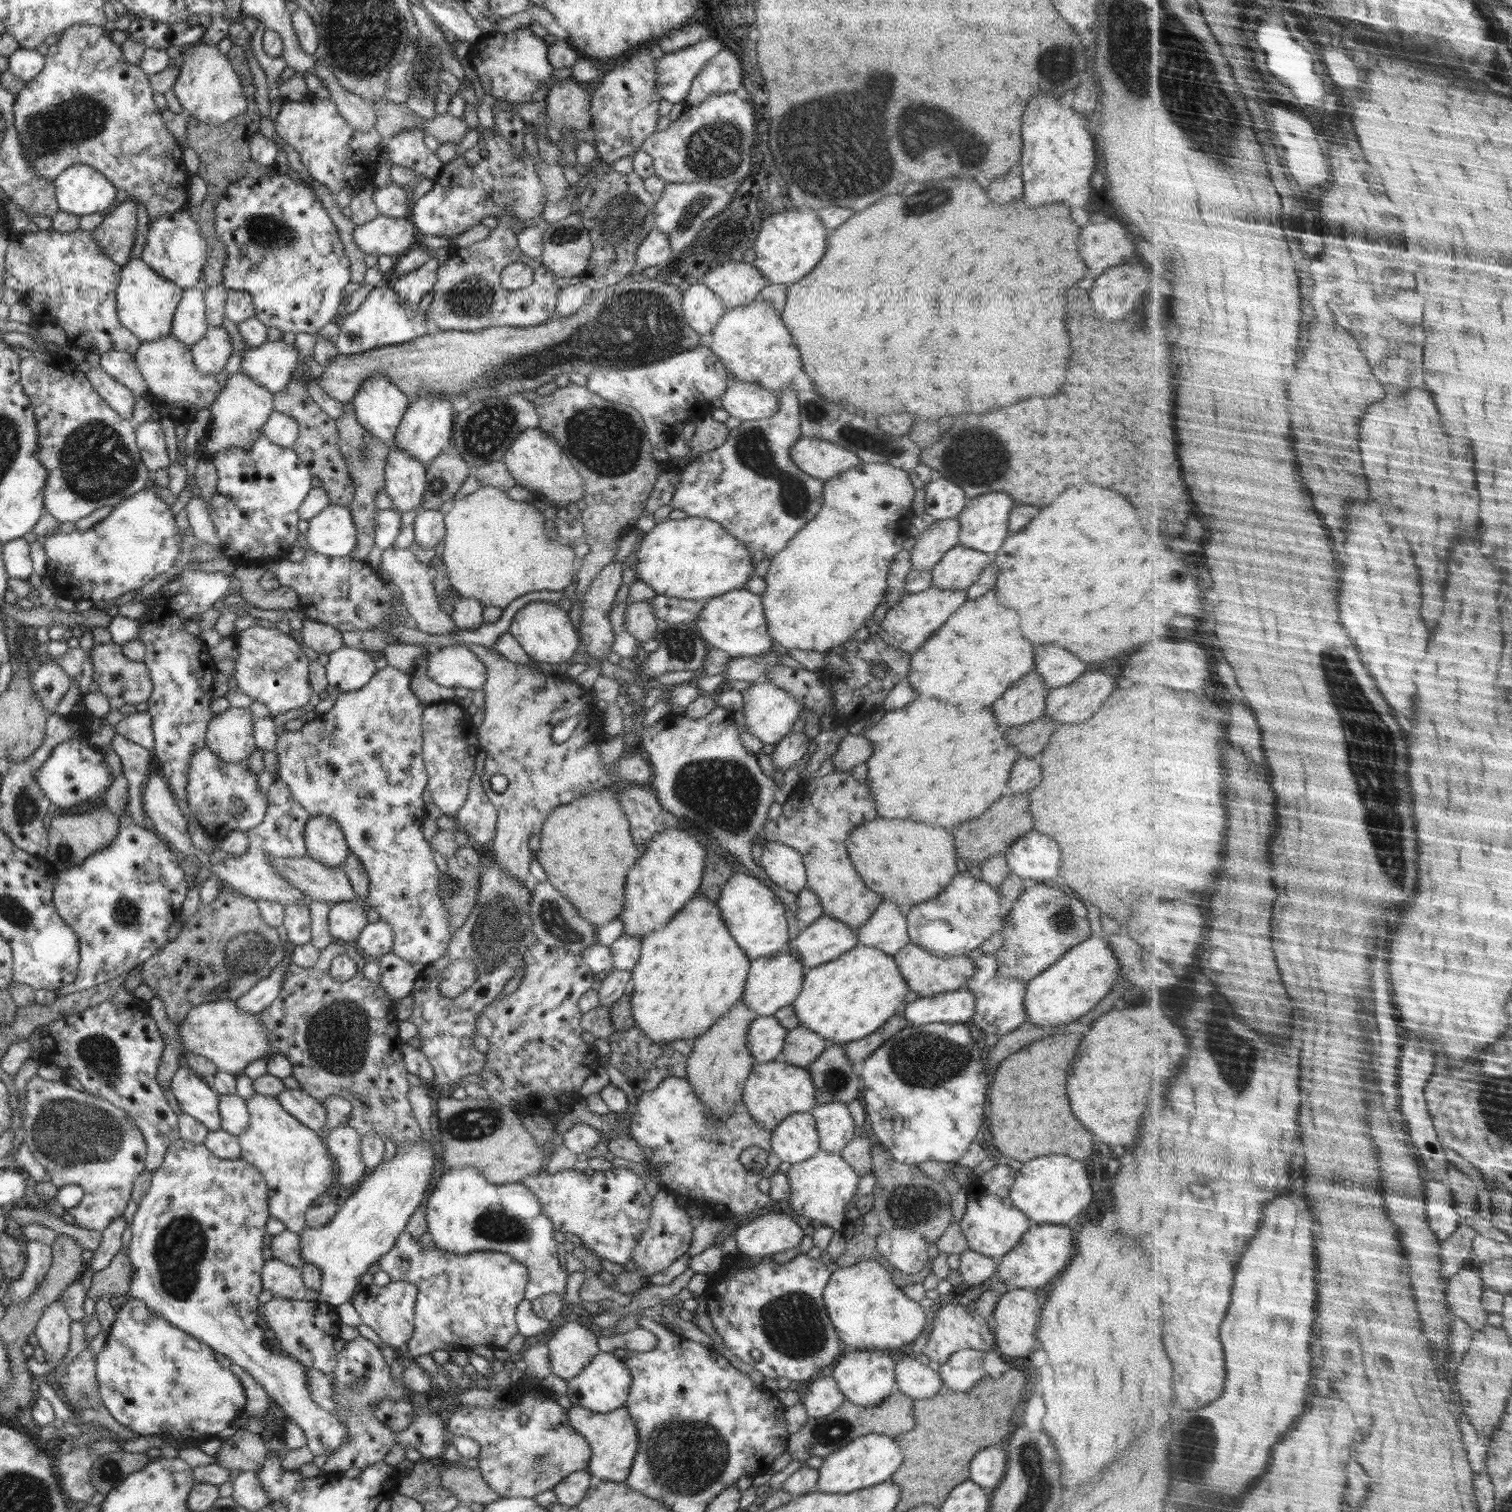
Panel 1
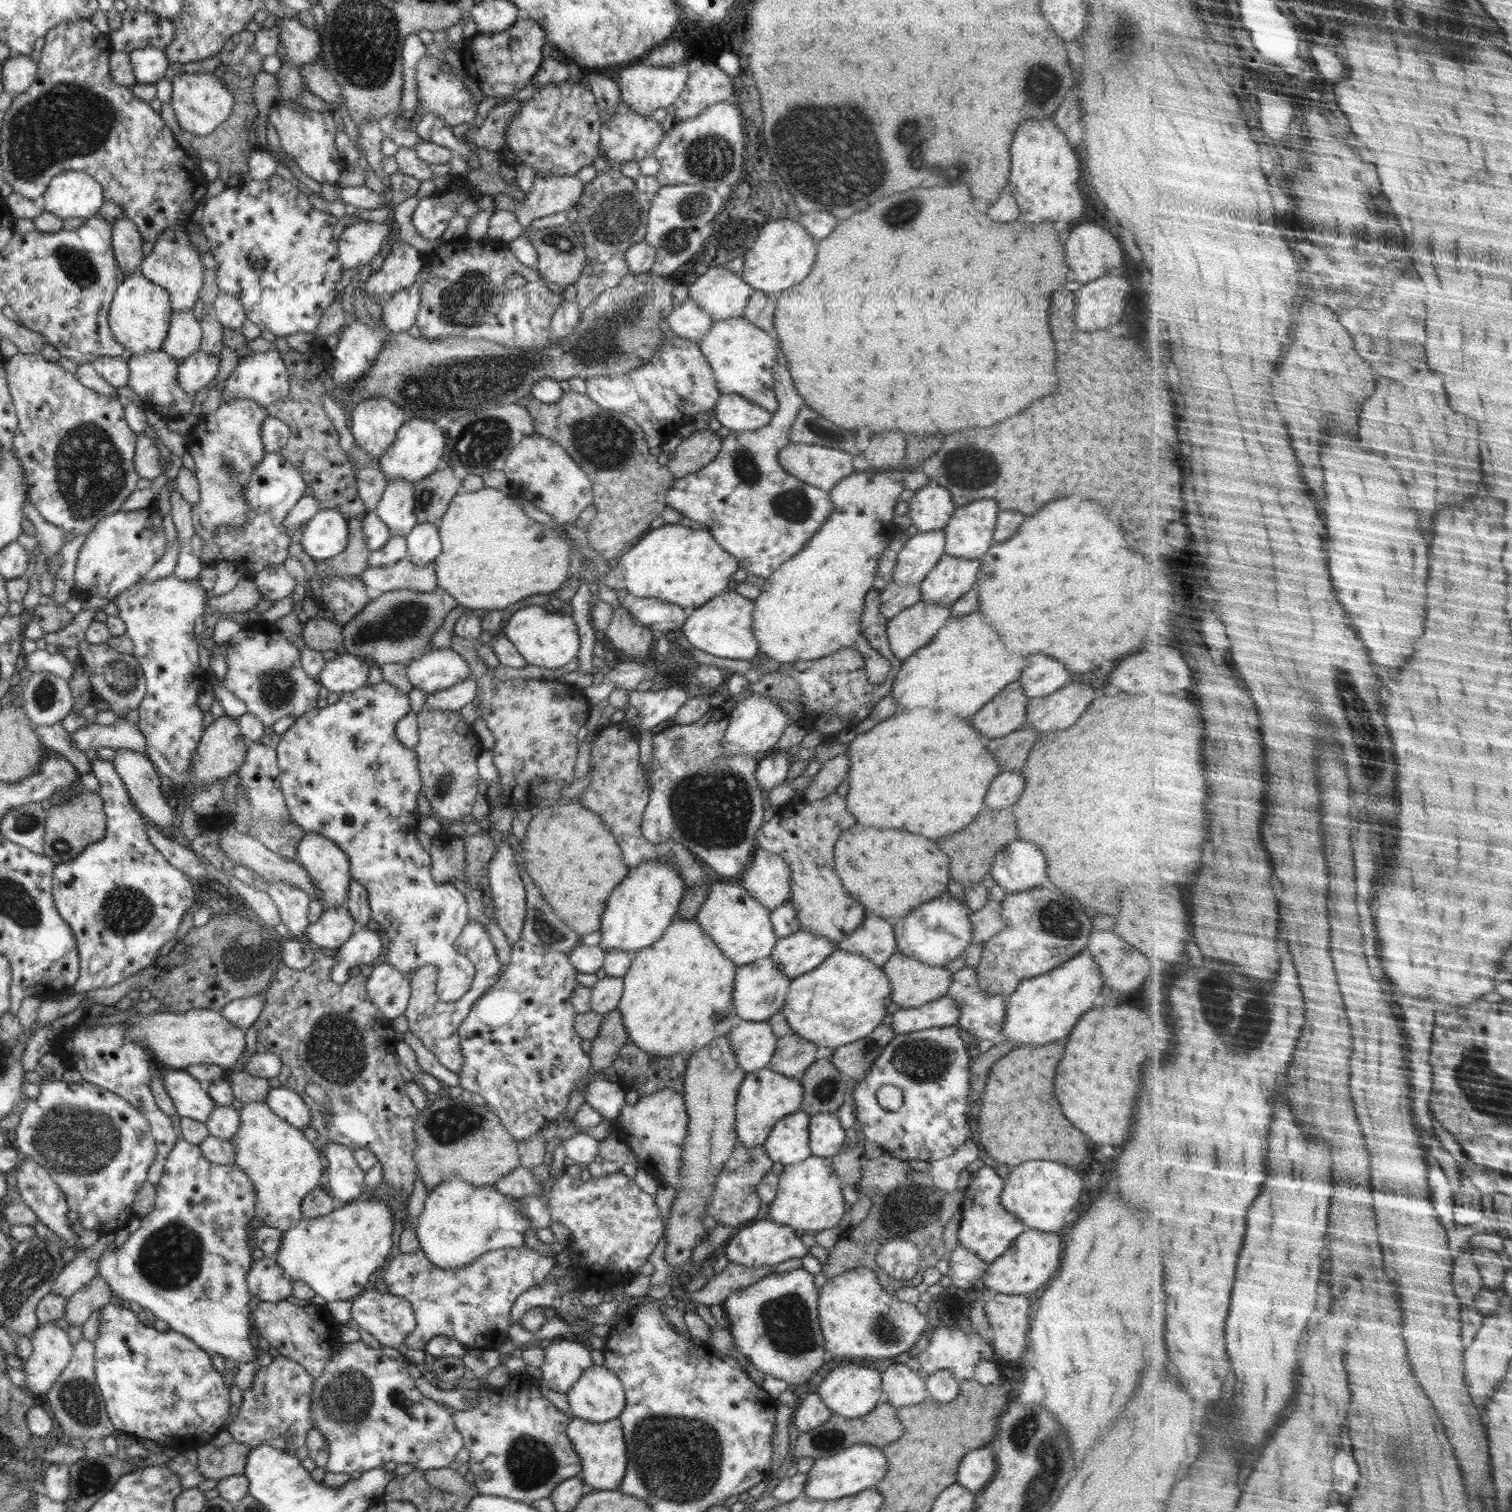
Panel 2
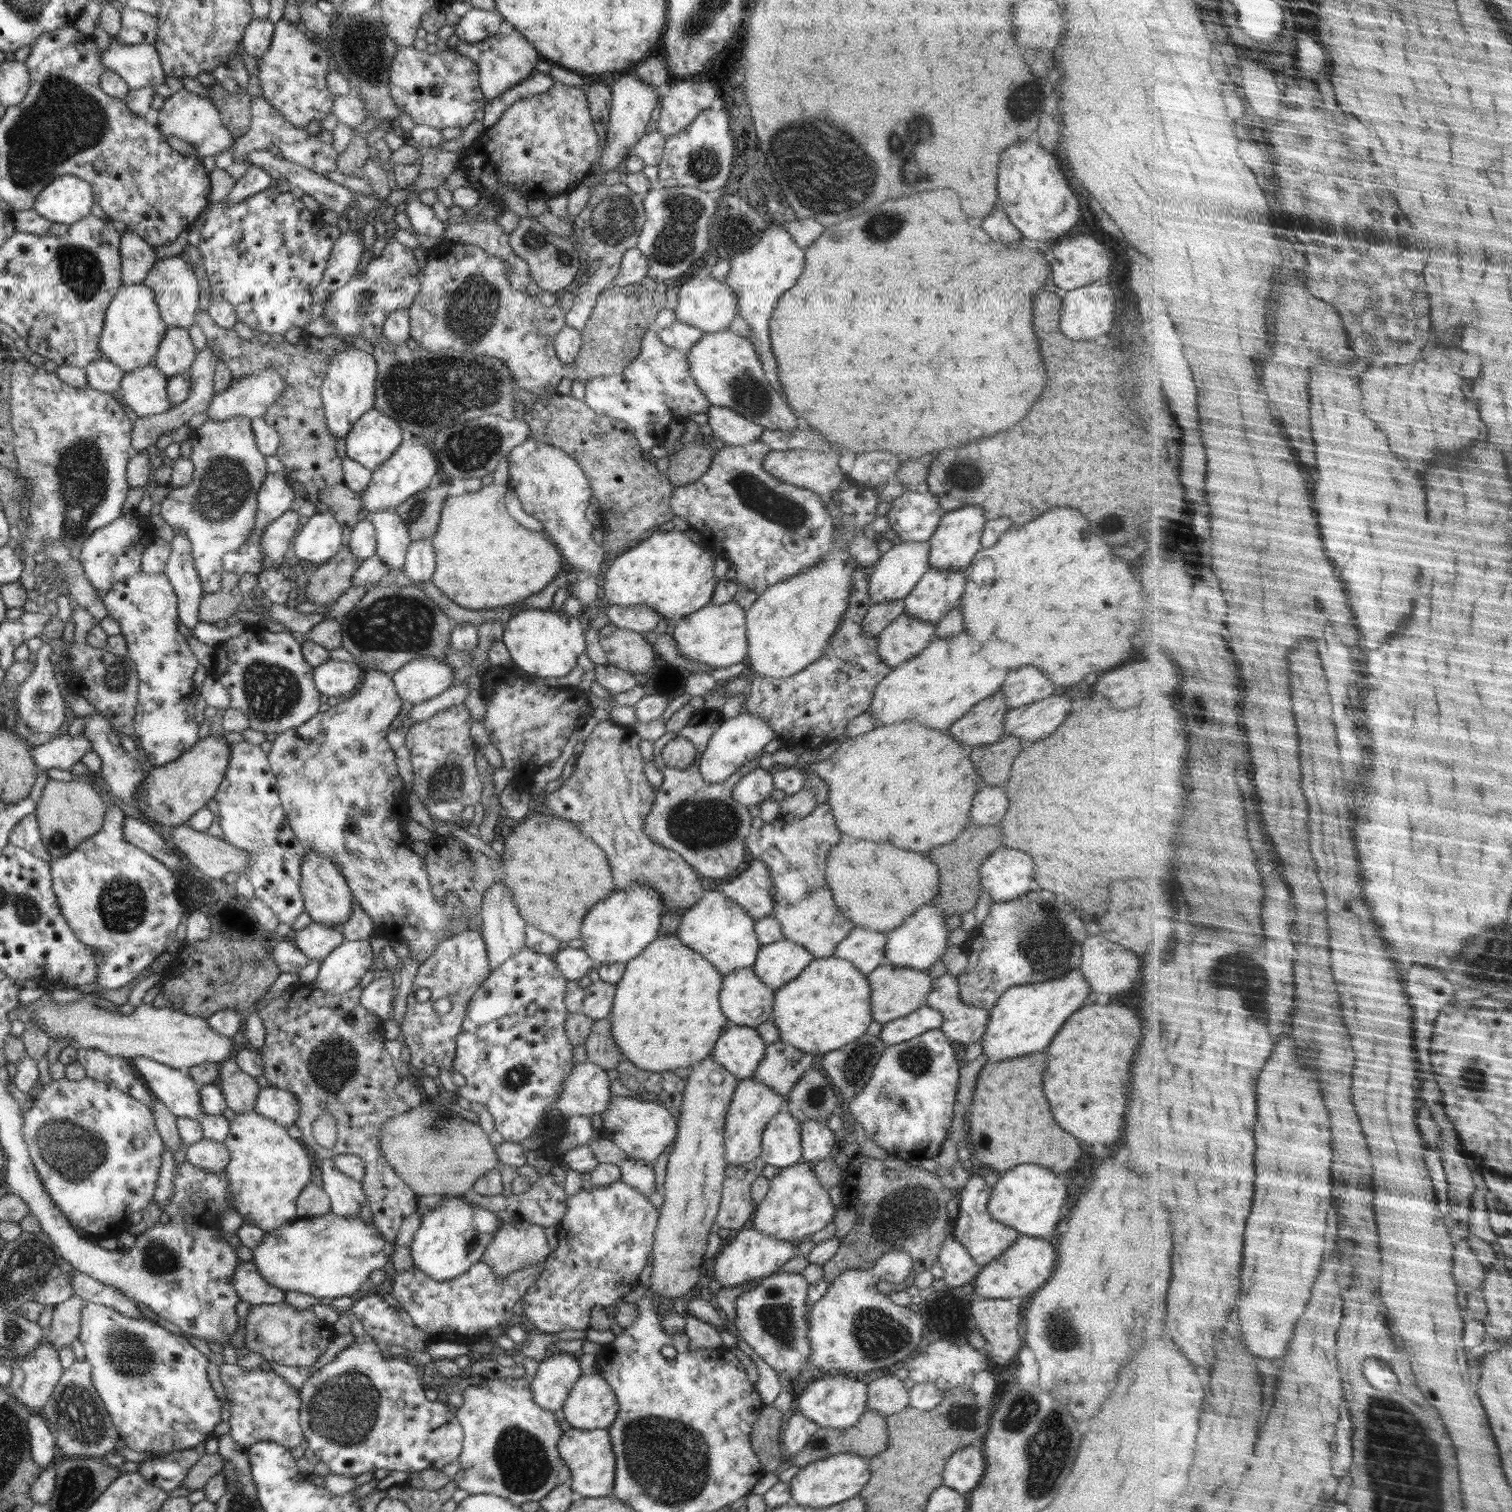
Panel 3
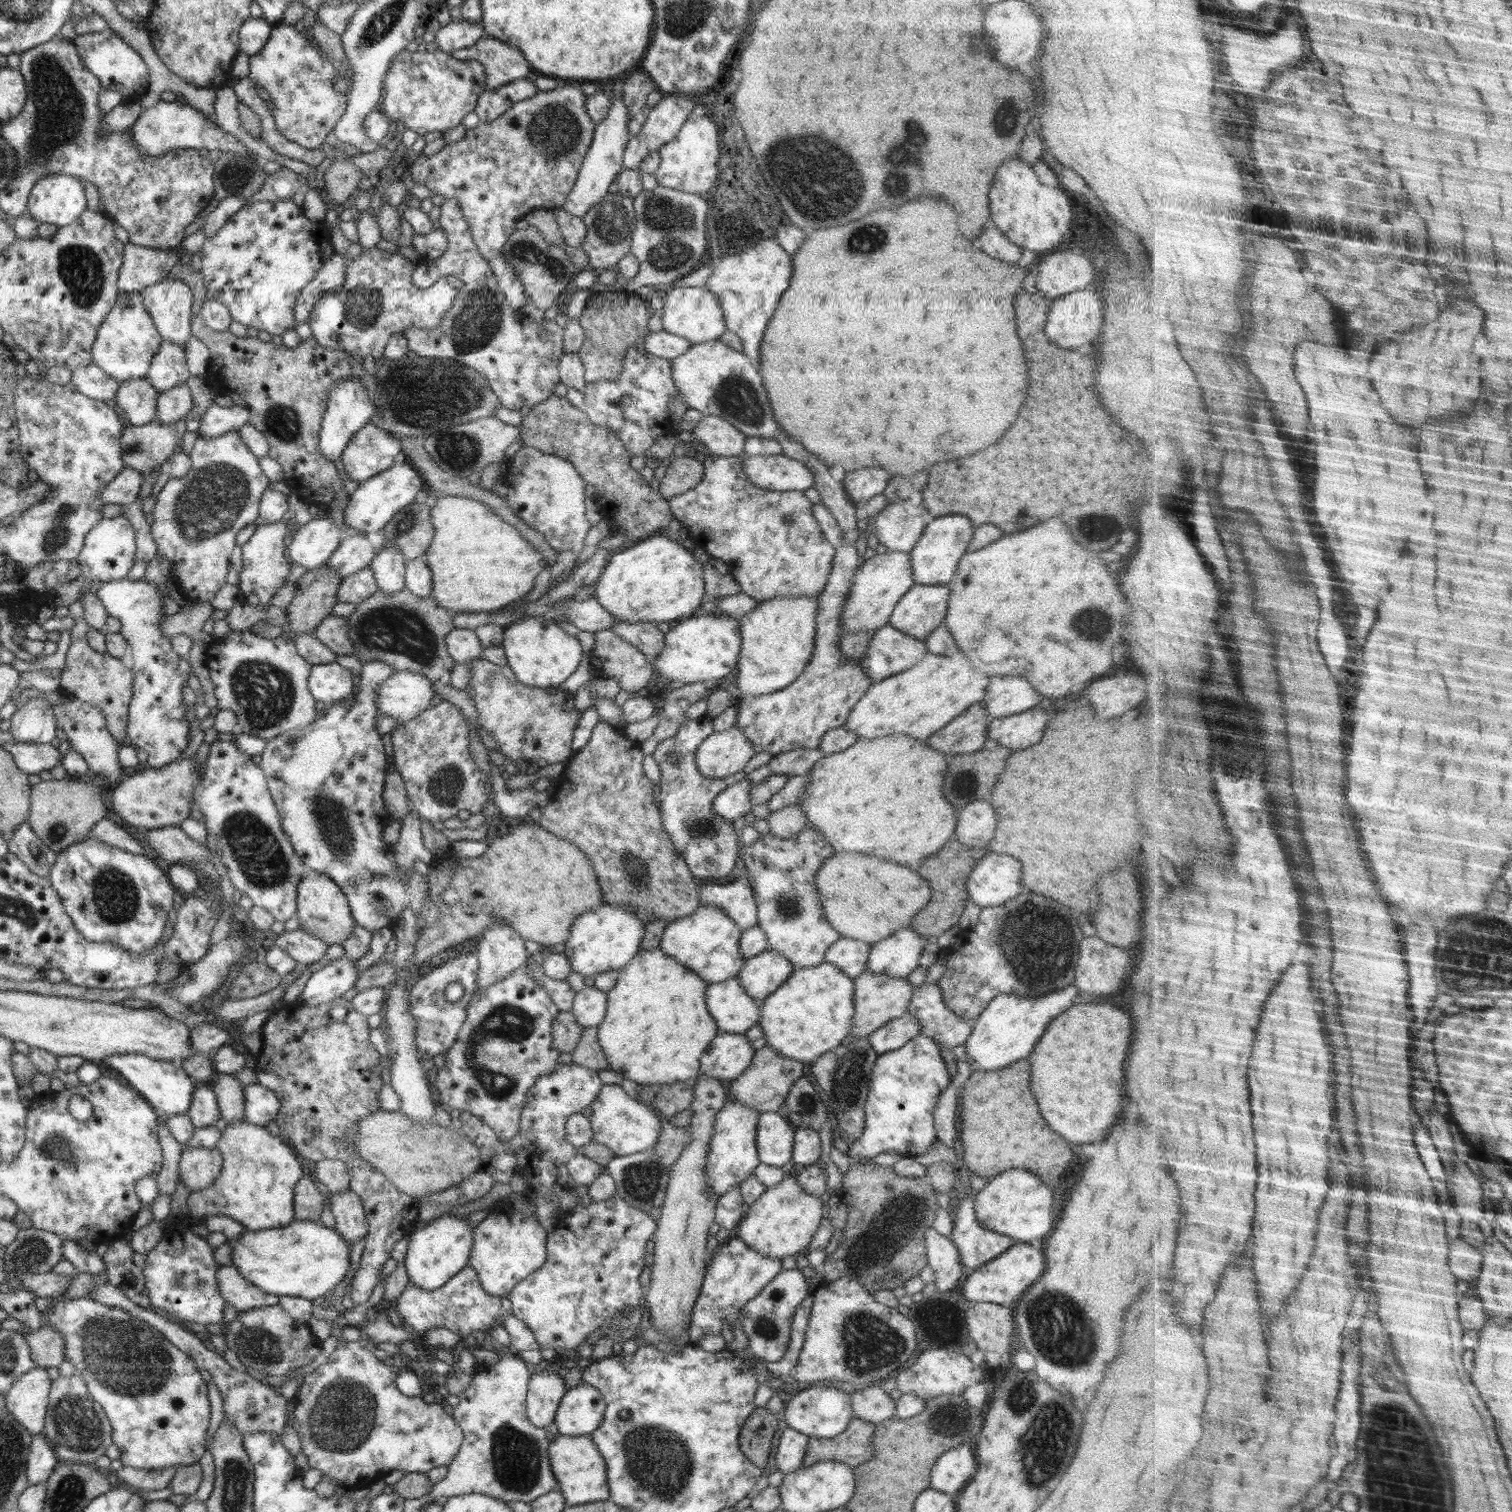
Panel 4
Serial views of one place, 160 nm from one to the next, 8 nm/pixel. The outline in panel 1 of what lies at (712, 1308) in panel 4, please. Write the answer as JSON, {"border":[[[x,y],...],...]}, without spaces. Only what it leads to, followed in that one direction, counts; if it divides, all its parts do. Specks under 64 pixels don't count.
{"border":[[[786,1213],[760,1215],[735,1232],[738,1252],[750,1257],[792,1250],[803,1236],[804,1229]]]}

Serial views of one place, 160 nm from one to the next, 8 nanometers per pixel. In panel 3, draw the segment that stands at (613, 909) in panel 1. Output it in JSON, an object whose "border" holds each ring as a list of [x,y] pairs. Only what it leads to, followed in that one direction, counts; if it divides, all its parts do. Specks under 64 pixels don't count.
{"border":[[[543,810],[530,814],[521,823],[512,824],[513,832],[505,838],[502,860],[493,861],[482,852],[469,849],[452,835],[433,836],[426,841],[425,866],[436,902],[445,902],[450,892],[463,904],[462,926],[479,914],[484,893],[495,882],[503,882],[513,894],[514,904],[526,925],[545,931],[566,943],[580,938],[584,916],[614,888],[606,854],[582,836],[572,821],[556,818]]]}

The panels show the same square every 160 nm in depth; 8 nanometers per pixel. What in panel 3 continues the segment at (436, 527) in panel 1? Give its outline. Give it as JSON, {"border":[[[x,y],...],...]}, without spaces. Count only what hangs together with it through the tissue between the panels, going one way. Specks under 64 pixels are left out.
{"border":[[[431,538],[411,540],[405,556],[403,571],[411,582],[428,582],[433,577],[436,566],[435,552]]]}

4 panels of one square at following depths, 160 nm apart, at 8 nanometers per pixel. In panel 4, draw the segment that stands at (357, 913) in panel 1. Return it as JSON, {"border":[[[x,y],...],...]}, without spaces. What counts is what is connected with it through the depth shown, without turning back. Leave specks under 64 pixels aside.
{"border":[[[301,929],[282,932],[278,936],[273,936],[271,942],[289,954],[297,963],[306,965],[320,960],[330,947],[323,940],[316,939]]]}

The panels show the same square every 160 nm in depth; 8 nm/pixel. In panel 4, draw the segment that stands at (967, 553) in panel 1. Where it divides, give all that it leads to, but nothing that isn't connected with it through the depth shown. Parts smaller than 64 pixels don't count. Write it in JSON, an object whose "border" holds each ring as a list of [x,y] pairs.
{"border":[[[914,585],[896,603],[889,624],[919,640],[938,628],[945,619],[950,586]]]}

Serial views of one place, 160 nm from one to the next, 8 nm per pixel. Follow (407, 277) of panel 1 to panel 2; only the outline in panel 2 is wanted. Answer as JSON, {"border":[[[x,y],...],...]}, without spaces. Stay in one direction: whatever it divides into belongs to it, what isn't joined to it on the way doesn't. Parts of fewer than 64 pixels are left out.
{"border":[[[430,266],[426,267],[419,279],[410,286],[395,292],[386,303],[383,304],[383,311],[380,318],[390,328],[392,333],[407,332],[415,324],[420,310],[420,285],[426,280],[430,272]]]}

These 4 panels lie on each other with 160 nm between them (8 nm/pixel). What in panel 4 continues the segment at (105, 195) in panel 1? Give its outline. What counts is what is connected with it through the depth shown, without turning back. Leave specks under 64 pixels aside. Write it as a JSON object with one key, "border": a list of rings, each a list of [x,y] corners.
{"border":[[[48,173],[37,180],[27,202],[27,212],[34,220],[57,227],[74,222],[86,209],[84,185],[62,173]]]}

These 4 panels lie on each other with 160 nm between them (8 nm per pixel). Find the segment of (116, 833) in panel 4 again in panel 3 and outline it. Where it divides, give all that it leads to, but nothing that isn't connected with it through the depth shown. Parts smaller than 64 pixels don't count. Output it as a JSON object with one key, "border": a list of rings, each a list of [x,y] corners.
{"border":[[[126,817],[126,820],[124,820],[124,837],[132,845],[143,849],[174,872],[186,869],[193,871],[186,863],[186,860],[180,856],[179,850],[168,847],[160,834],[155,832],[152,826],[145,824],[140,819]]]}

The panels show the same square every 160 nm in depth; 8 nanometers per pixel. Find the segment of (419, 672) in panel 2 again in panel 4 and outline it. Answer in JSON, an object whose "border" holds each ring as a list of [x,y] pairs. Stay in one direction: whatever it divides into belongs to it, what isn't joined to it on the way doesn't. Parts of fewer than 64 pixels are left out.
{"border":[[[393,671],[377,690],[378,713],[387,714],[400,724],[416,718],[430,707],[430,700],[436,695],[433,684],[419,672]]]}

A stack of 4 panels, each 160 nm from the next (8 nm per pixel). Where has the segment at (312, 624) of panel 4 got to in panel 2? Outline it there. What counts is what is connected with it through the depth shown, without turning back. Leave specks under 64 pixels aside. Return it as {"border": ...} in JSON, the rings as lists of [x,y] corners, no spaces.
{"border":[[[365,514],[353,516],[348,520],[348,542],[346,548],[335,557],[326,560],[315,560],[316,571],[319,574],[361,575],[369,566],[367,558],[372,552],[363,533],[363,518]]]}

